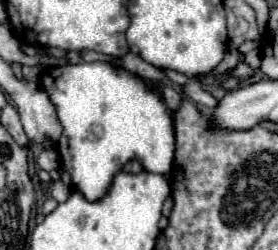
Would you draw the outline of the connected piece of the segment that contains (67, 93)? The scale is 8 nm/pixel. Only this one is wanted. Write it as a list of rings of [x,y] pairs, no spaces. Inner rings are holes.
[[[91,62],[91,64],[71,64],[63,68],[53,68],[41,74],[41,88],[47,92],[51,104],[57,108],[59,122],[63,124],[63,136],[57,144],[57,154],[63,164],[63,170],[71,174],[71,184],[79,190],[85,200],[97,202],[101,200],[115,178],[115,174],[129,162],[139,160],[145,172],[167,174],[173,168],[173,152],[175,152],[175,132],[171,110],[161,102],[159,92],[145,86],[143,80],[133,76],[131,72],[109,66],[107,62]]]

